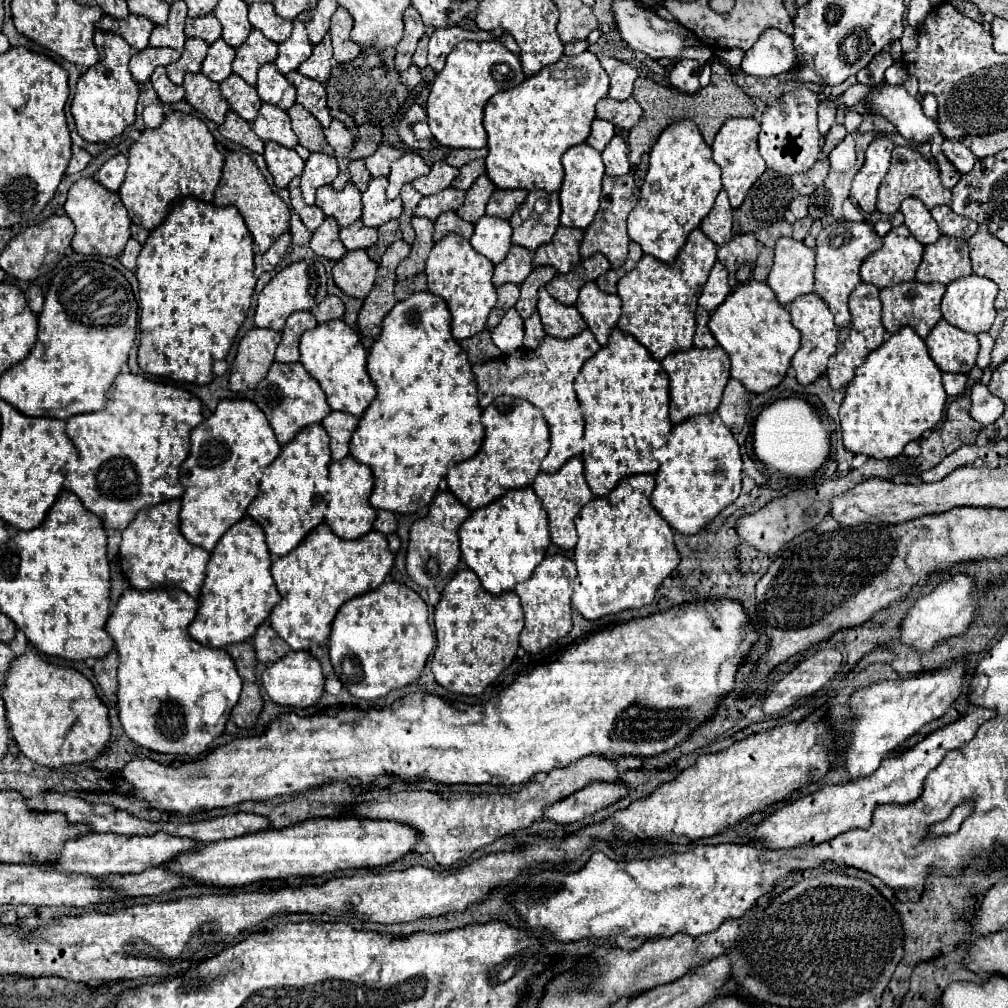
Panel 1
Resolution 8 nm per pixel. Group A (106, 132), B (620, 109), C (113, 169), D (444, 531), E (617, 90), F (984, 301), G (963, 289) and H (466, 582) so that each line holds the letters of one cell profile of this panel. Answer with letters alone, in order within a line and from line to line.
A
B
C
D
E
F G
H

